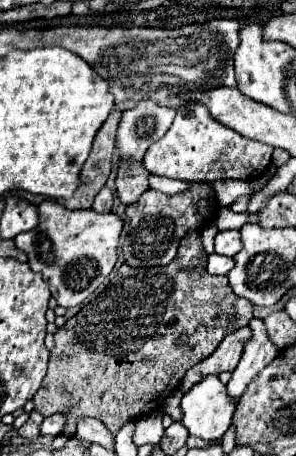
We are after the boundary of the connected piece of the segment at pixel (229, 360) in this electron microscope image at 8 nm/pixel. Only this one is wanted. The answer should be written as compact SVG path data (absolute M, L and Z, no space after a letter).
M241 327L239 331L227 335L221 345L211 353L207 359L199 361L195 367L191 367L183 381L181 381L181 391L189 391L195 383L205 379L207 375L219 375L223 371L233 371L241 359L245 343L251 339L251 327Z

